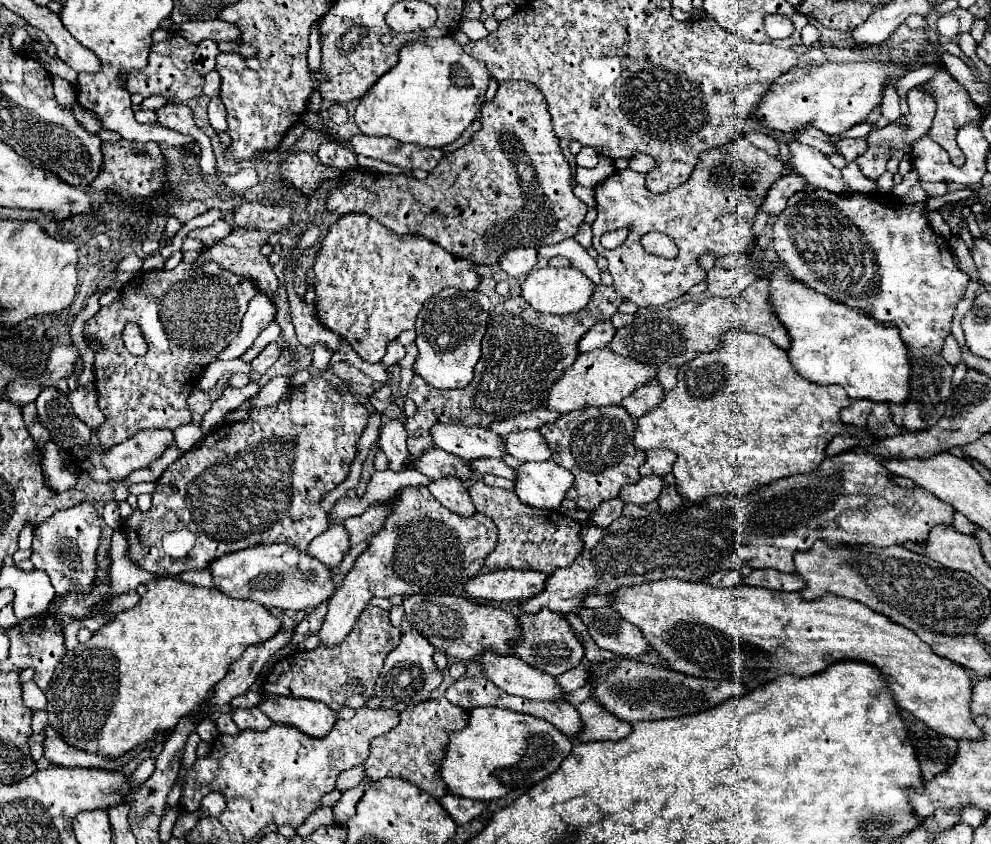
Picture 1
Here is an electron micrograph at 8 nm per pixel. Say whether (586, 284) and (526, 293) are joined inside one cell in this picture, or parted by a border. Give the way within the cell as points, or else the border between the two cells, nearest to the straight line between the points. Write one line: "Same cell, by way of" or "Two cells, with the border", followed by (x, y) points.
Same cell, by way of (565, 284)

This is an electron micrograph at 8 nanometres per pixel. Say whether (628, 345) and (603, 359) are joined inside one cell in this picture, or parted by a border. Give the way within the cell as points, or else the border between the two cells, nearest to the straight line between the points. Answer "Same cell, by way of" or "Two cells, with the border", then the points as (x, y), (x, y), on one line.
Two cells, with the border (608, 347), (615, 354), (633, 358), (633, 360), (641, 361), (643, 364), (648, 364), (651, 368), (656, 369)

